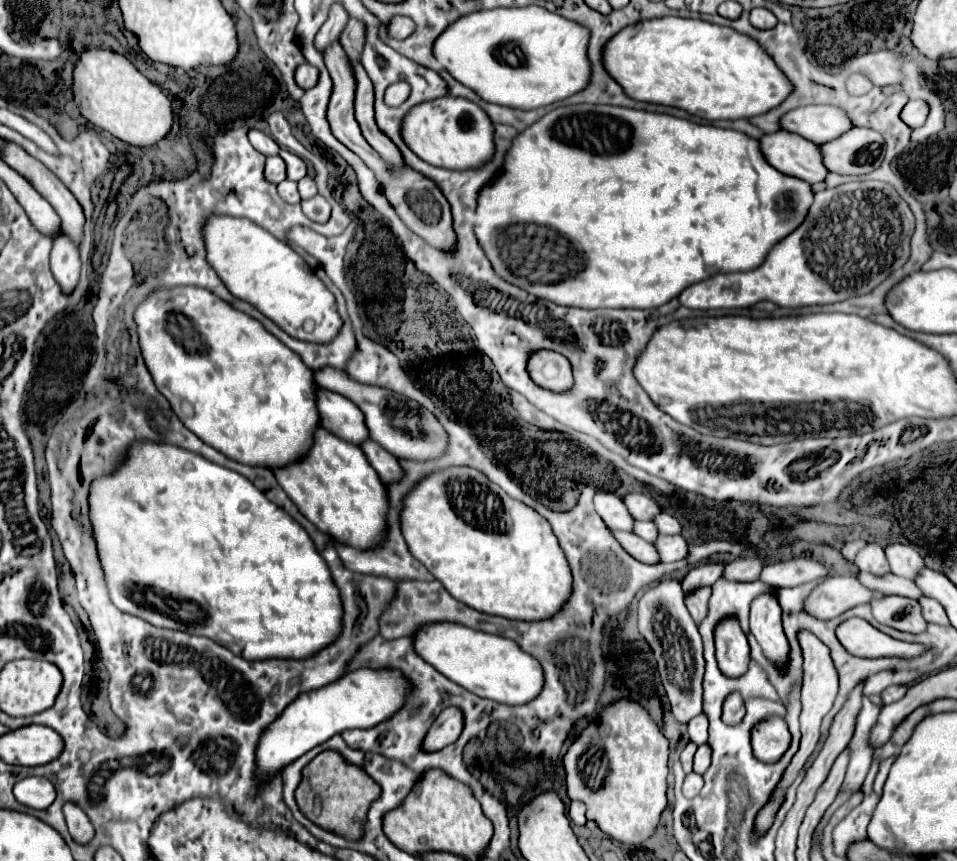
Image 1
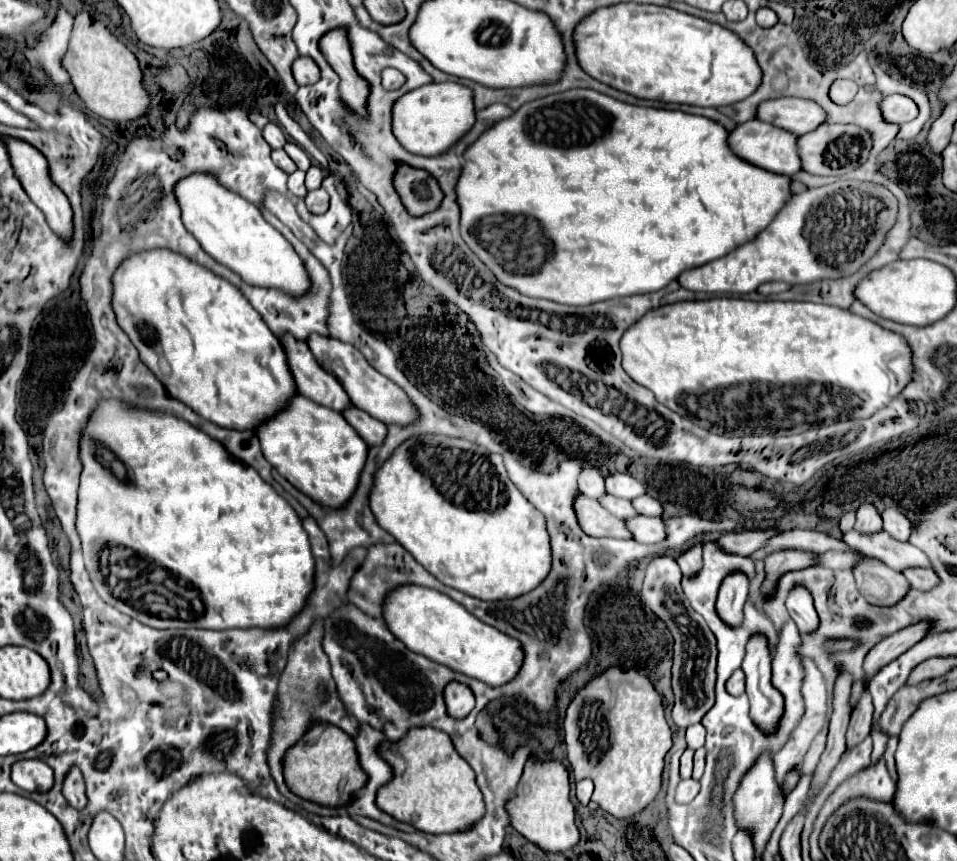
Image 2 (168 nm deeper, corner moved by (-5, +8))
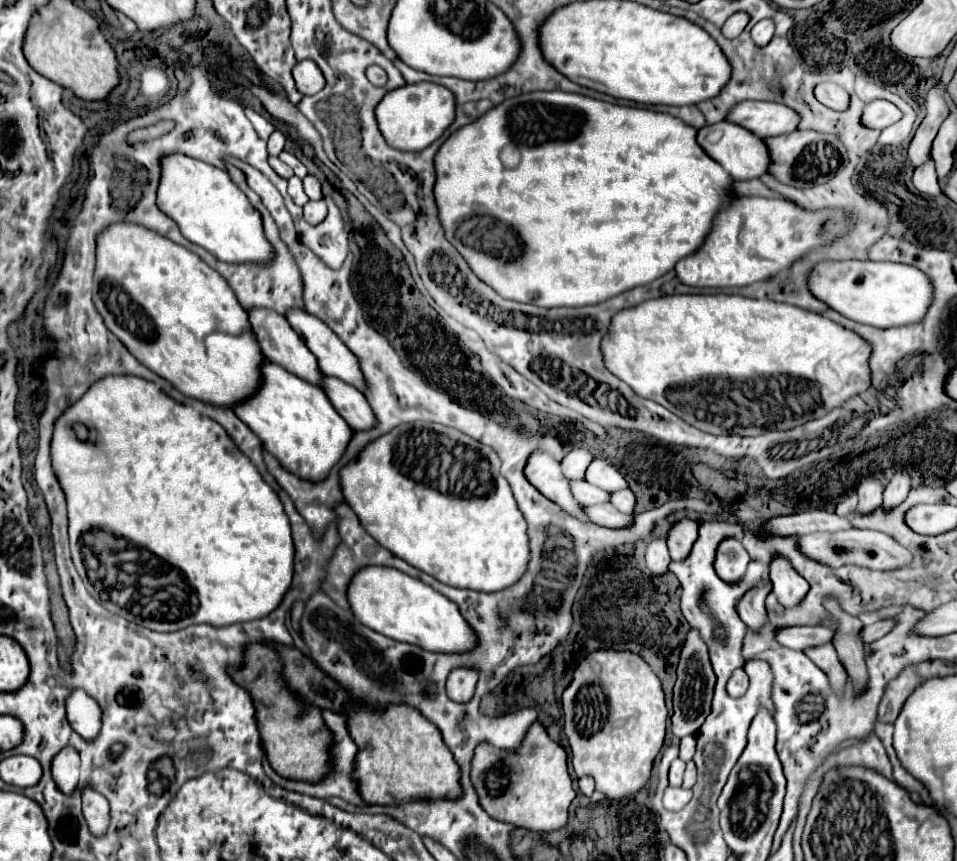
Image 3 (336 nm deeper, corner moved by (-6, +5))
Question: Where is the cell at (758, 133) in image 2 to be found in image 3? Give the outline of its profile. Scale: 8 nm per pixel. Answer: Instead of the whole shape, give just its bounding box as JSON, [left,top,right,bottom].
[696,121,770,179]

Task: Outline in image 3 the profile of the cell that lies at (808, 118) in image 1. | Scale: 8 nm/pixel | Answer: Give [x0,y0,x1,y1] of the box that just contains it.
[726,101,800,139]

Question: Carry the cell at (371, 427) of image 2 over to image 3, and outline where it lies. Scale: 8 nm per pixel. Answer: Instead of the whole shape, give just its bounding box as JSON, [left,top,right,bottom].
[322,375,376,431]

